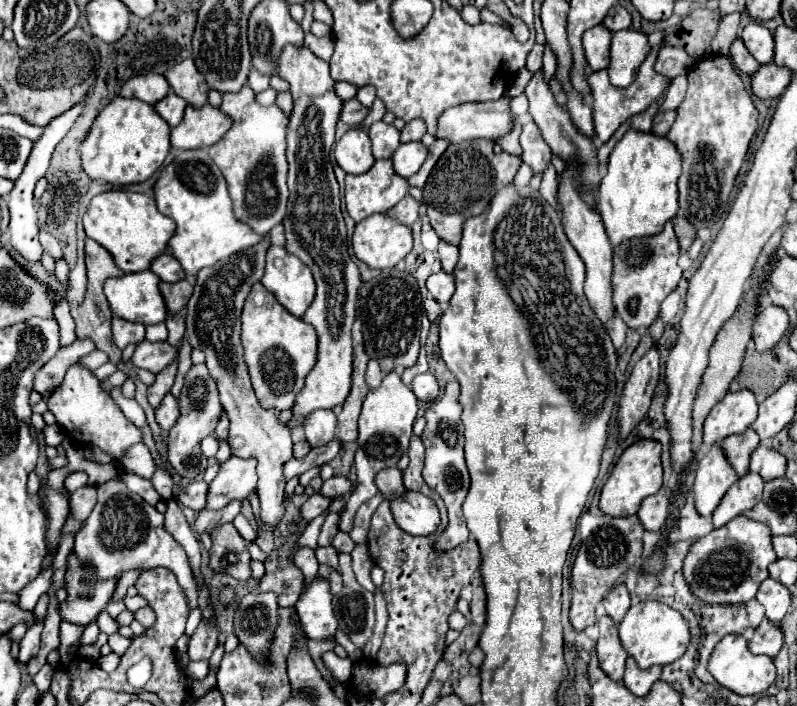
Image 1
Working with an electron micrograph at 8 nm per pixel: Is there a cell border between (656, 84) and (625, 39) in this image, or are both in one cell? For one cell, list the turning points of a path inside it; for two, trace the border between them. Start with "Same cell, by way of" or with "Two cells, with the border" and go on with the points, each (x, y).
Two cells, with the border (607, 69), (609, 81), (614, 86), (627, 88), (632, 84), (636, 79), (640, 66), (652, 51), (647, 35)

